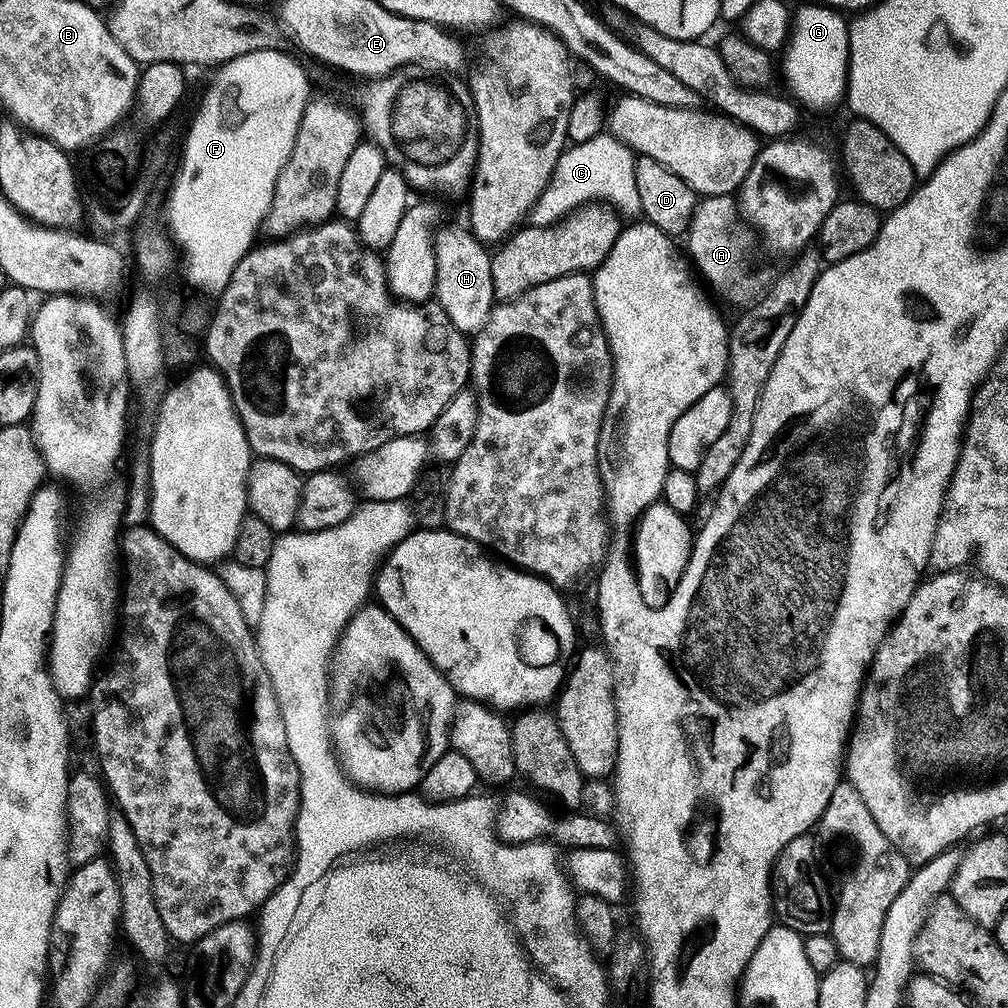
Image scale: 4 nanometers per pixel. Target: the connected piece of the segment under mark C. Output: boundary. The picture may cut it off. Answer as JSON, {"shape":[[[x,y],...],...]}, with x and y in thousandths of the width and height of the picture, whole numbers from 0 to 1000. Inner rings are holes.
{"shape":[[[596,133],[576,143],[567,143],[566,145],[561,146],[560,152],[554,157],[552,167],[548,171],[548,176],[542,185],[542,188],[538,188],[534,200],[528,205],[526,211],[527,221],[533,225],[552,222],[556,218],[559,218],[570,206],[576,206],[578,202],[588,200],[598,200],[600,203],[606,204],[616,211],[634,211],[633,185],[629,185],[630,164],[631,155],[627,148],[606,133]]]}

